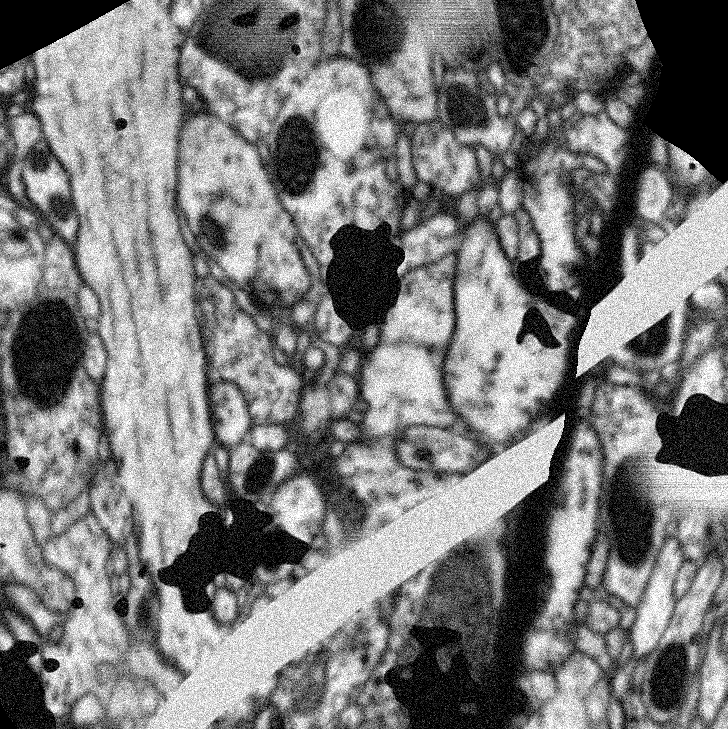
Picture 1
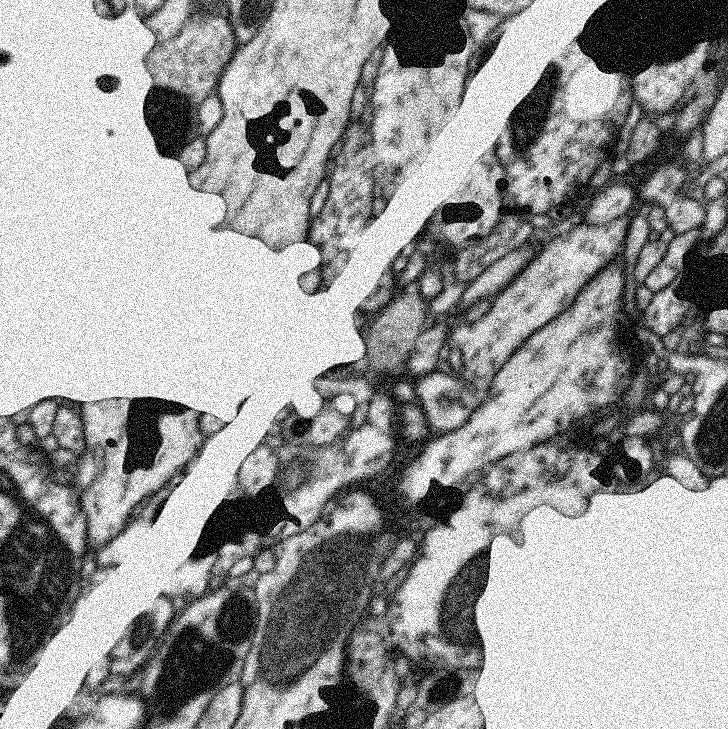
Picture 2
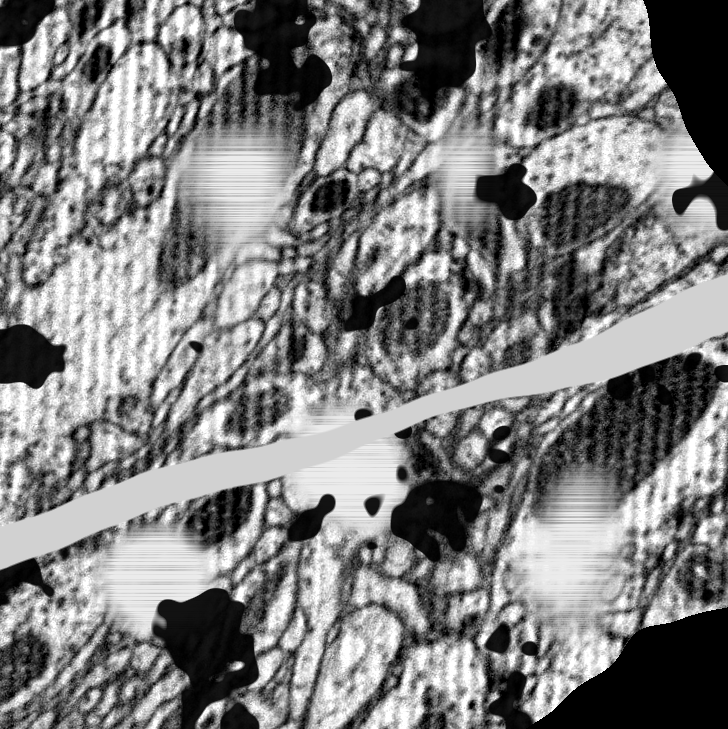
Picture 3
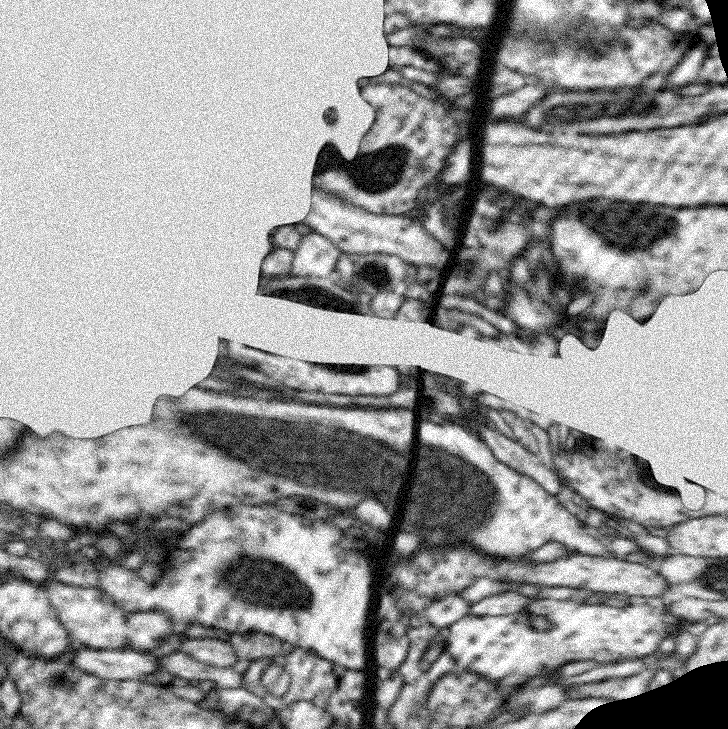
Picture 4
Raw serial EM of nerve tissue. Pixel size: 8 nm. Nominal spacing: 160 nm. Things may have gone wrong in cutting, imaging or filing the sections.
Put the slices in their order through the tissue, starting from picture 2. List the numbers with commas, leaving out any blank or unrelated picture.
2, 1, 4, 3

